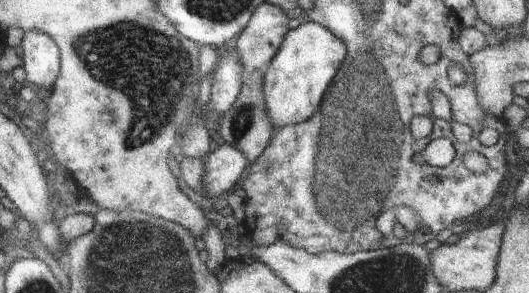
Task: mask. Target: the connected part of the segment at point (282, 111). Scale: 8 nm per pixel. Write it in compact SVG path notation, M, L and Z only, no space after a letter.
M305 21L293 30L289 30L283 38L270 66L264 72L262 94L270 124L277 130L285 126L306 122L322 104L323 93L334 81L335 73L346 58L346 45L330 29L324 25Z

